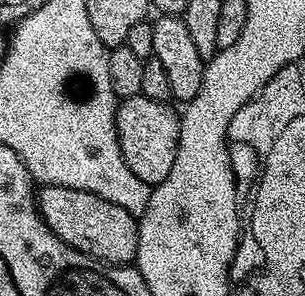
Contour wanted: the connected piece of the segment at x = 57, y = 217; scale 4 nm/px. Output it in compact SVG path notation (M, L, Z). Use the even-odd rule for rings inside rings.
M40 186L37 191L39 215L49 225L49 229L65 245L76 247L81 253L85 253L91 259L97 259L104 265L131 265L135 262L137 253L137 241L139 240L139 221L121 205L113 205L113 201L105 201L93 193L85 193L77 189L65 189L64 187Z

